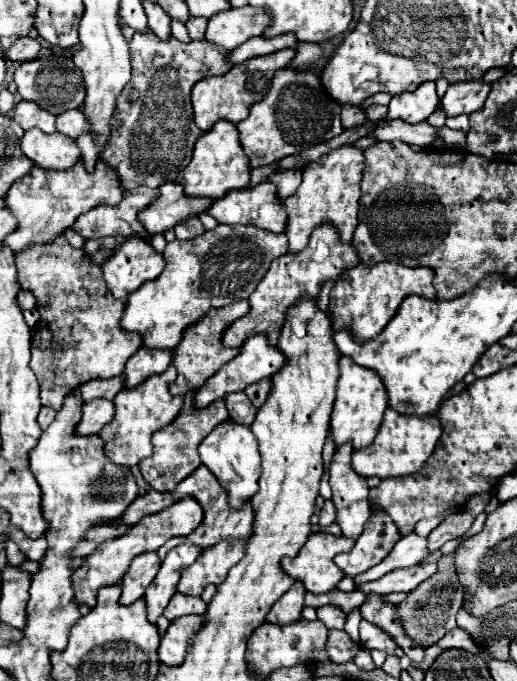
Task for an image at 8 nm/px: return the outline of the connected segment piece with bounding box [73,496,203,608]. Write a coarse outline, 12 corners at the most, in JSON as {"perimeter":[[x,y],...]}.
{"perimeter":[[193,496],[141,518],[73,572],[75,602],[95,604],[137,554],[189,536],[203,522]]}

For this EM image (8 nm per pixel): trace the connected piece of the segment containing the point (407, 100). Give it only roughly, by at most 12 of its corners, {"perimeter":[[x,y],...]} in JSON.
{"perimeter":[[435,82],[393,96],[387,118],[417,124],[435,112]]}

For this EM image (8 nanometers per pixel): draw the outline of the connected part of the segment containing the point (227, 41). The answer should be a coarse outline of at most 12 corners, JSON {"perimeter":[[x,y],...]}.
{"perimeter":[[255,6],[209,18],[205,38],[235,50],[263,36],[269,14]]}

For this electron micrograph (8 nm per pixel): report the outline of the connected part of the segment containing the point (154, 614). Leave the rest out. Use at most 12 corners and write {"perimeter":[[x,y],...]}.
{"perimeter":[[185,542],[167,554],[145,592],[155,624],[177,592],[181,572],[201,548]]}

